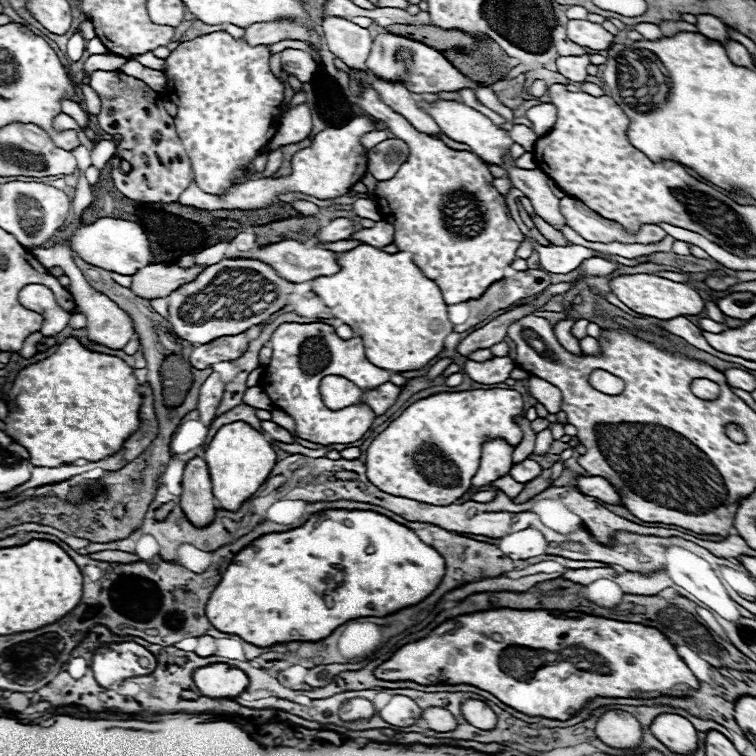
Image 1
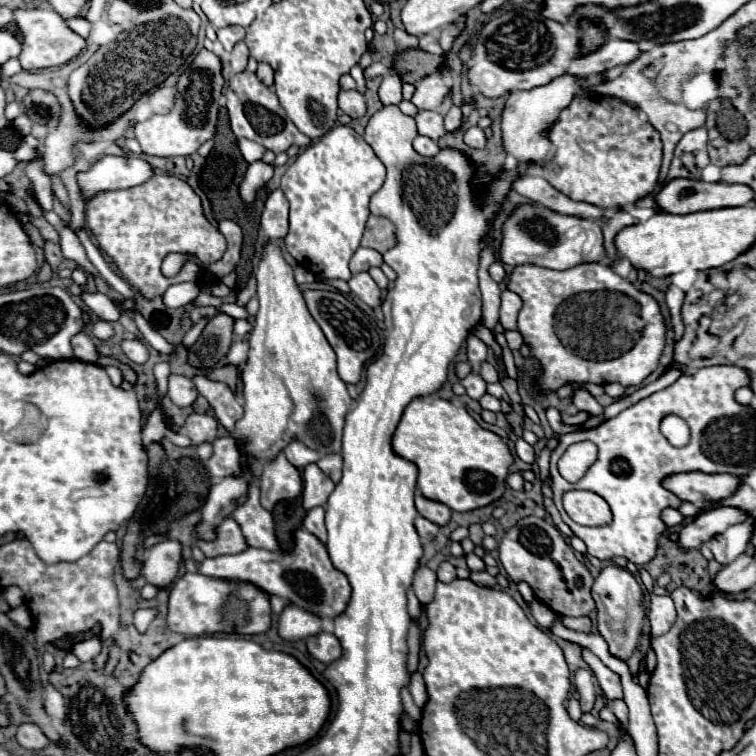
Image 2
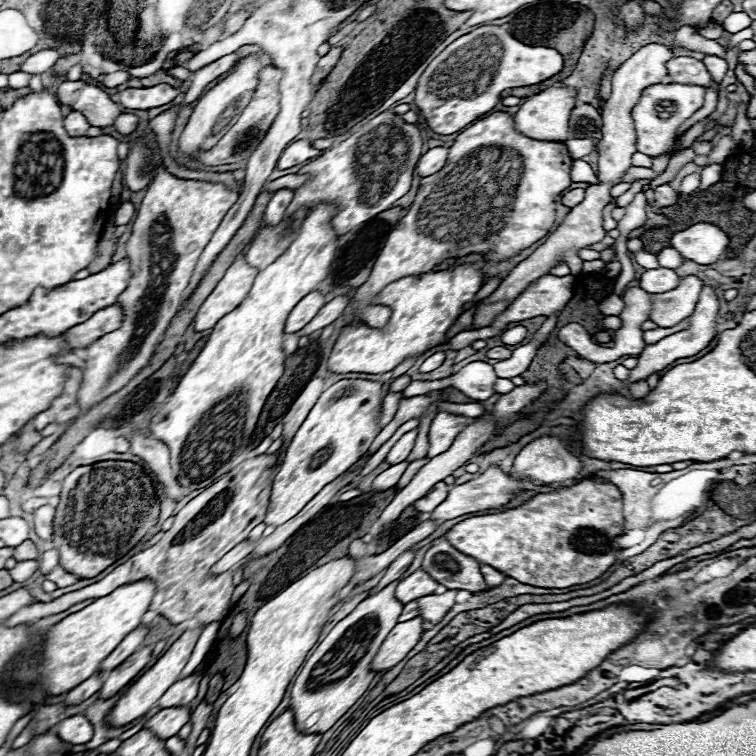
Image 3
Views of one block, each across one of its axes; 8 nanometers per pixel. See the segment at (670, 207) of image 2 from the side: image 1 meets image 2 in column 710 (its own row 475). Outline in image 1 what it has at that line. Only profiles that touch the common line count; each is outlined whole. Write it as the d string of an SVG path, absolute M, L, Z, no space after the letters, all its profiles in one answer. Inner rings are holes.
M198 456L188 460L184 468L180 506L192 524L208 526L214 520L216 506L214 506L210 472L206 462Z

